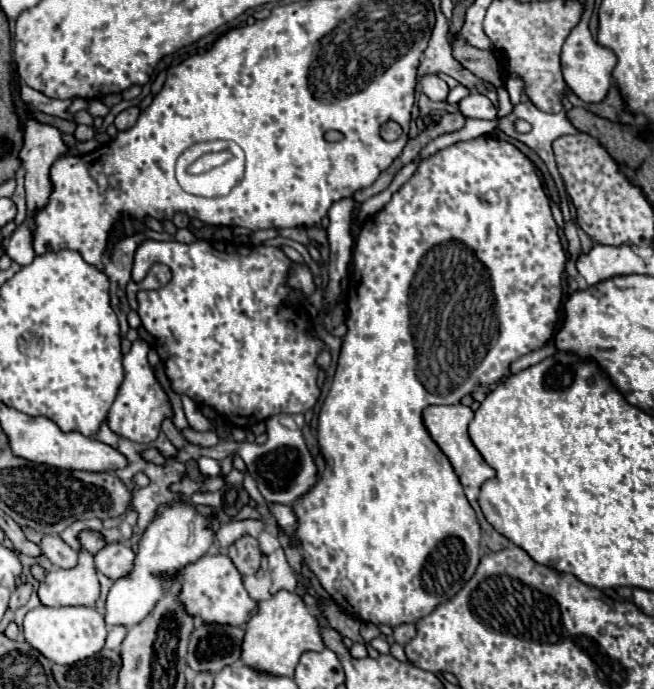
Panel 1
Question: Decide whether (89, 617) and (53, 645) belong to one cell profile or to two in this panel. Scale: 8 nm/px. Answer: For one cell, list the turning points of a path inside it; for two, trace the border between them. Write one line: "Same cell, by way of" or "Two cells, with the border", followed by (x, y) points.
Same cell, by way of (63, 623), (54, 642)

